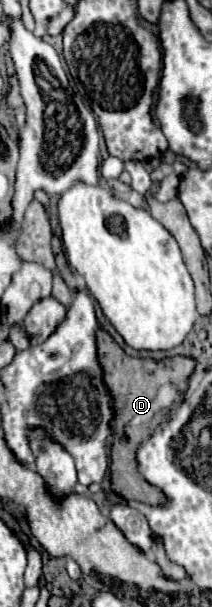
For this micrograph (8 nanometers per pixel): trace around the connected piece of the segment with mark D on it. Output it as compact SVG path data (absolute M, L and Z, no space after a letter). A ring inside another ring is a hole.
M97 328L97 356L103 368L103 378L109 394L113 394L113 426L111 426L111 490L125 500L139 500L145 504L163 504L165 496L161 490L151 486L137 472L135 452L141 442L145 442L159 422L165 422L177 404L183 400L183 392L187 390L187 380L193 372L195 362L191 358L175 356L161 362L153 362L149 358L129 358L115 344L115 340L101 328ZM143 366L145 366L145 382L143 382Z

